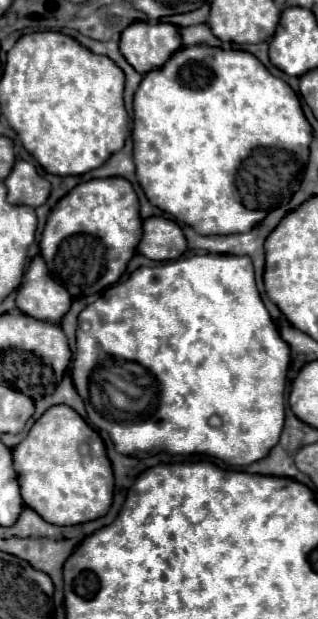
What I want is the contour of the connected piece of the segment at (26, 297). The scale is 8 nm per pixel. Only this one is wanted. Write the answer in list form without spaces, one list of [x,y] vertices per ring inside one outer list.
[[[41,255],[31,261],[23,277],[17,293],[17,307],[29,317],[49,323],[61,323],[71,307],[71,295],[49,277]]]

